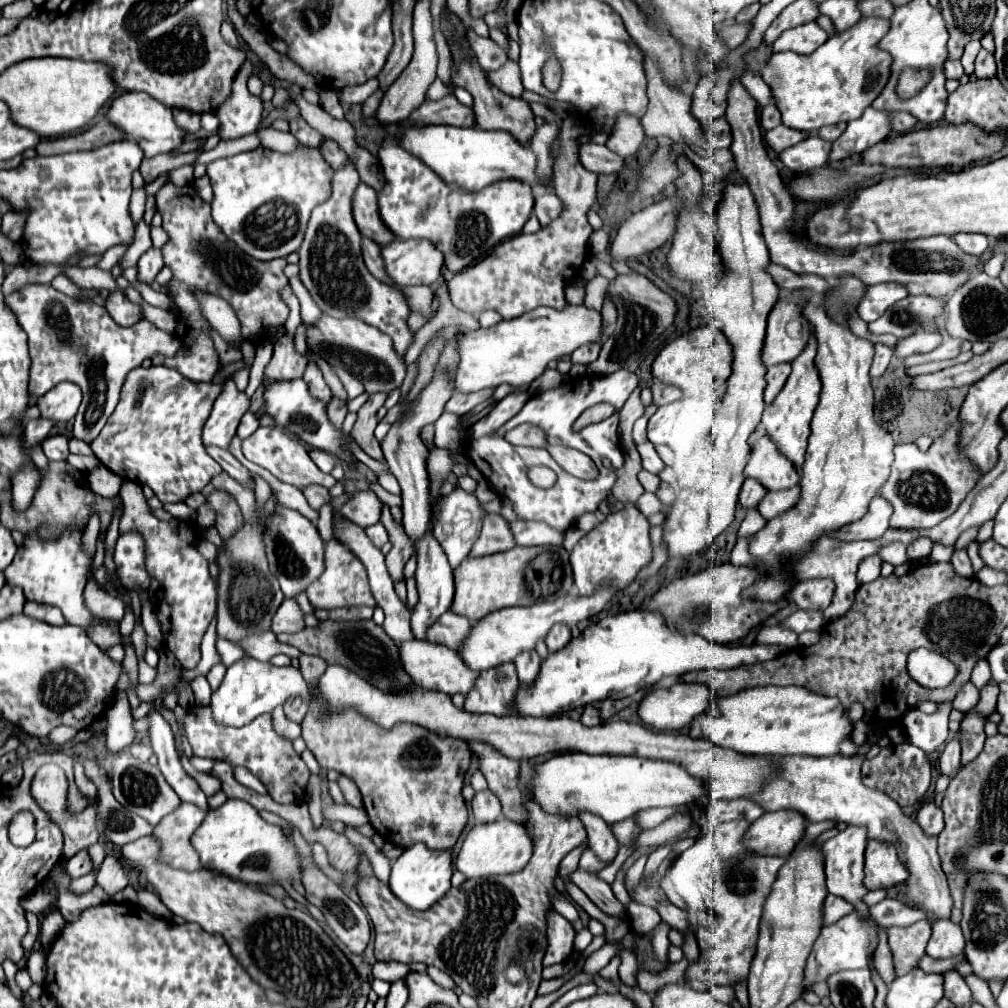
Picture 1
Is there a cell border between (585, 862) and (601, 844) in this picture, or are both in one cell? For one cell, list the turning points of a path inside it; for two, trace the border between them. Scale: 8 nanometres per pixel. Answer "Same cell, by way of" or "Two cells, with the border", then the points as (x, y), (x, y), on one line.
Two cells, with the border (588, 850), (594, 851), (596, 853), (596, 856), (599, 856), (600, 858), (602, 858), (602, 860), (605, 860), (608, 863)

